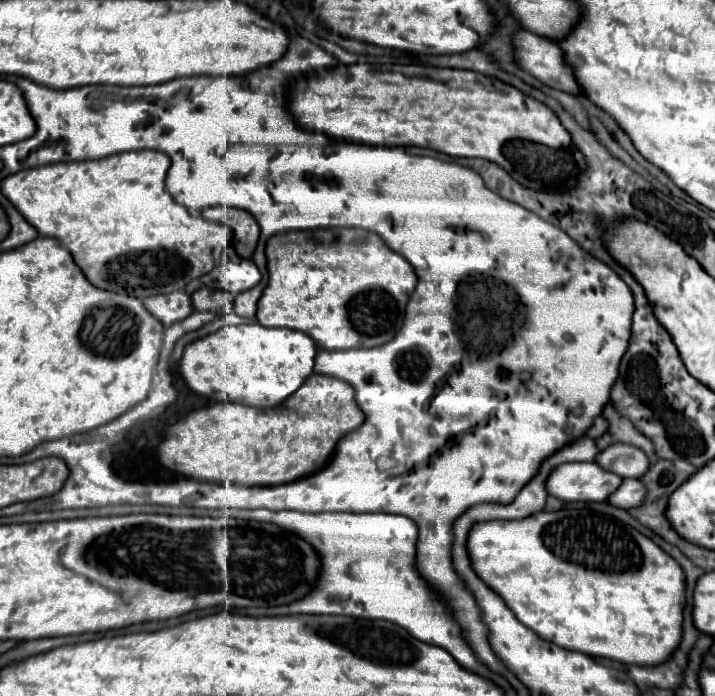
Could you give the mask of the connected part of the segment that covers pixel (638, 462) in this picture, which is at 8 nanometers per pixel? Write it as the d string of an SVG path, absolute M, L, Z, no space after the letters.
M610 445L598 455L596 463L612 473L618 473L622 479L640 479L650 467L648 457L632 445Z

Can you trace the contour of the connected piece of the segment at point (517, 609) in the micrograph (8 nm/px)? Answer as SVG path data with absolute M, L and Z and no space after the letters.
M564 507L560 511L548 513L536 513L534 517L526 517L526 521L486 521L486 525L478 525L474 533L470 533L470 557L474 557L474 569L478 569L478 575L490 585L496 593L502 593L506 597L506 603L510 609L514 609L514 615L524 625L530 625L540 637L546 637L546 641L554 641L556 645L562 645L564 649L574 649L586 655L596 657L608 657L614 661L620 661L624 665L640 665L640 667L654 667L672 657L672 653L678 649L682 641L682 609L686 603L686 575L682 567L666 553L662 551L650 537L642 535L634 527L616 521L604 513L592 511L592 509L576 509L576 507Z

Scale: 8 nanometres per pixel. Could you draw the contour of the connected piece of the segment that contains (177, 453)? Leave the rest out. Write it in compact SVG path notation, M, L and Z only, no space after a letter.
M312 373L306 383L290 395L290 399L272 409L256 409L242 403L214 403L210 407L188 413L176 425L168 427L166 439L160 443L160 463L184 477L210 483L240 483L240 485L282 485L316 473L334 453L336 443L346 433L364 423L354 389L342 379Z

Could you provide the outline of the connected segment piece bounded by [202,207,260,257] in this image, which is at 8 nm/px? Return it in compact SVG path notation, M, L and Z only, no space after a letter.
M208 207L208 209L202 211L202 217L232 227L234 229L234 239L236 239L234 247L236 247L238 255L252 257L252 253L256 249L256 243L258 243L260 227L248 211L236 209L236 207Z

